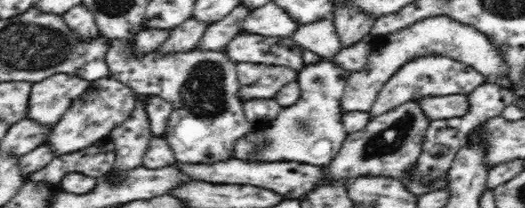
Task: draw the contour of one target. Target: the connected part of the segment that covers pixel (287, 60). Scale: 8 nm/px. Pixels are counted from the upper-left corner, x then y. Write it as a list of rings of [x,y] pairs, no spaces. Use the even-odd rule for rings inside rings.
[[[241,32],[223,50],[229,60],[239,63],[287,66],[295,71],[304,67],[302,49],[290,37],[275,37]]]

